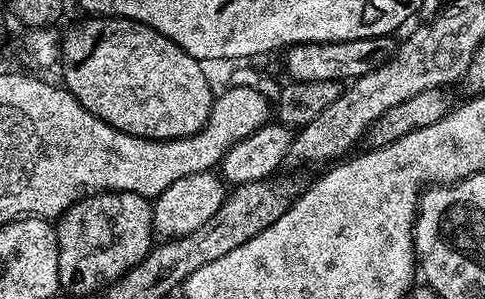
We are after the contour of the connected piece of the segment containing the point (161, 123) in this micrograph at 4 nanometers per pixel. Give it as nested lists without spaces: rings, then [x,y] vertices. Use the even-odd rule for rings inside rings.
[[[89,16],[60,39],[61,56],[59,71],[65,79],[63,85],[77,97],[79,104],[87,108],[99,120],[111,124],[111,128],[140,138],[155,138],[158,142],[172,138],[186,138],[207,124],[215,93],[208,86],[200,61],[192,58],[179,44],[160,34],[142,22],[130,18],[102,18]]]

